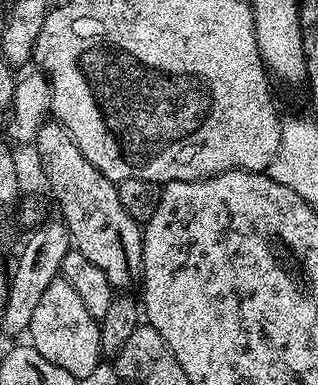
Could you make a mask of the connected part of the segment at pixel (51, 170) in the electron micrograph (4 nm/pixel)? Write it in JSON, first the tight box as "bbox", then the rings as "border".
{"bbox":[34,119,144,290],"border":[[[48,119],[44,122],[36,136],[34,148],[36,148],[36,157],[40,160],[40,173],[47,181],[47,188],[50,192],[52,191],[56,196],[57,203],[60,204],[61,214],[59,213],[59,216],[68,229],[71,248],[82,251],[82,255],[86,255],[86,259],[90,259],[90,263],[96,264],[104,272],[106,279],[110,279],[113,290],[131,290],[128,288],[135,281],[137,284],[142,273],[144,239],[141,222],[130,219],[130,215],[126,215],[122,203],[118,203],[117,182],[102,175],[102,171],[98,171],[98,167],[94,167],[94,163],[90,163],[90,159],[86,159],[86,155],[82,155],[78,143],[74,143],[70,131],[55,119]]]}

